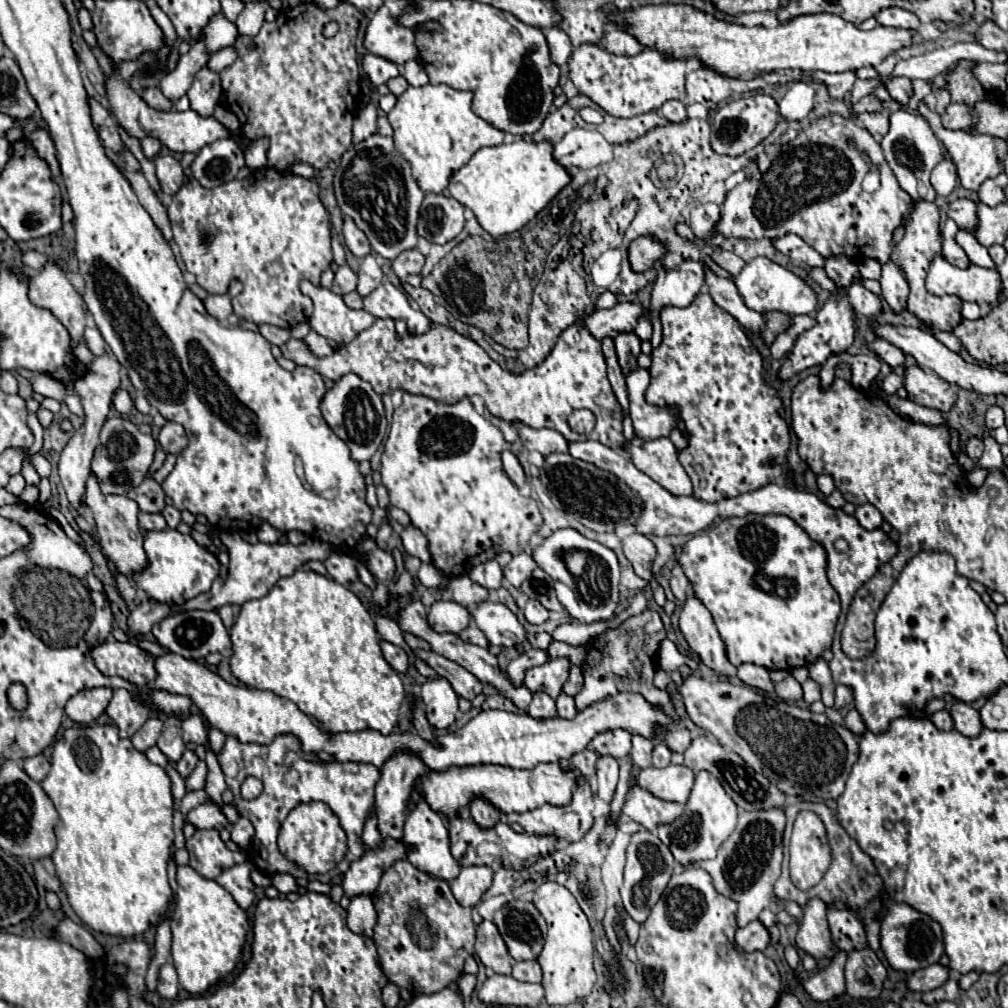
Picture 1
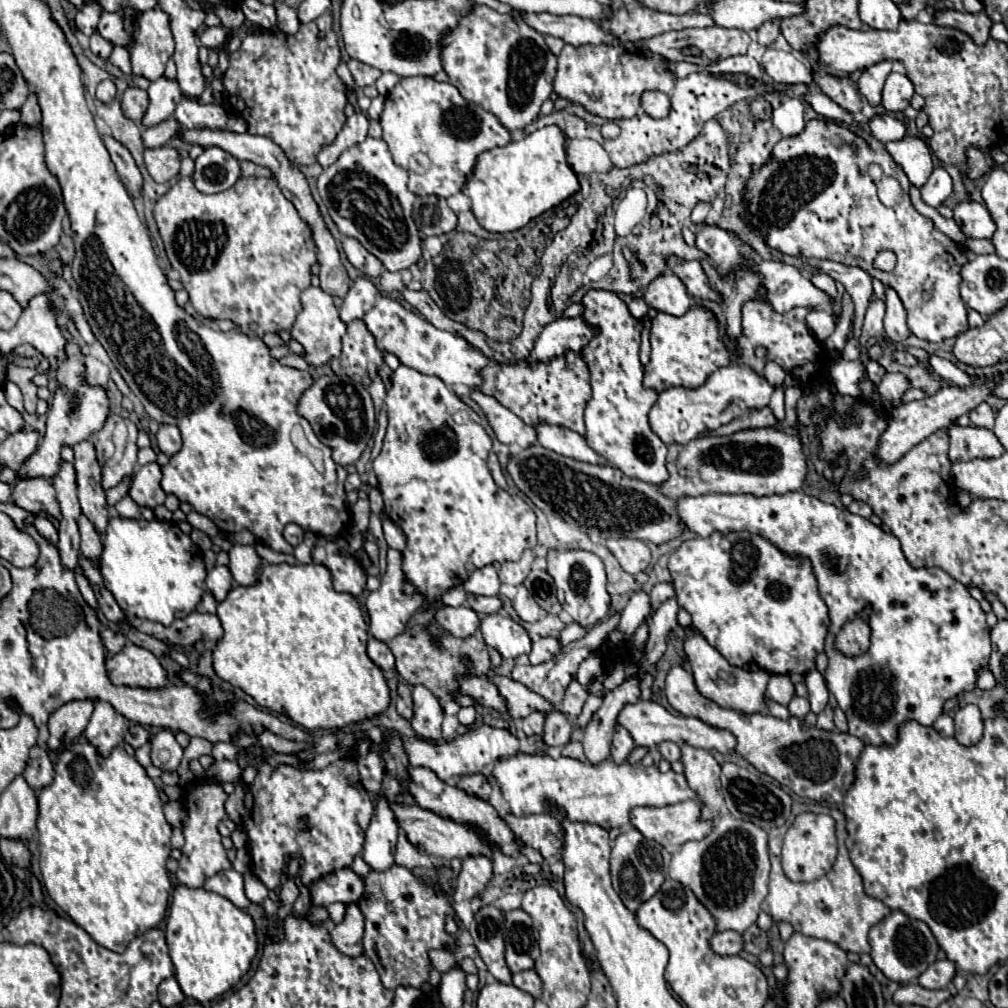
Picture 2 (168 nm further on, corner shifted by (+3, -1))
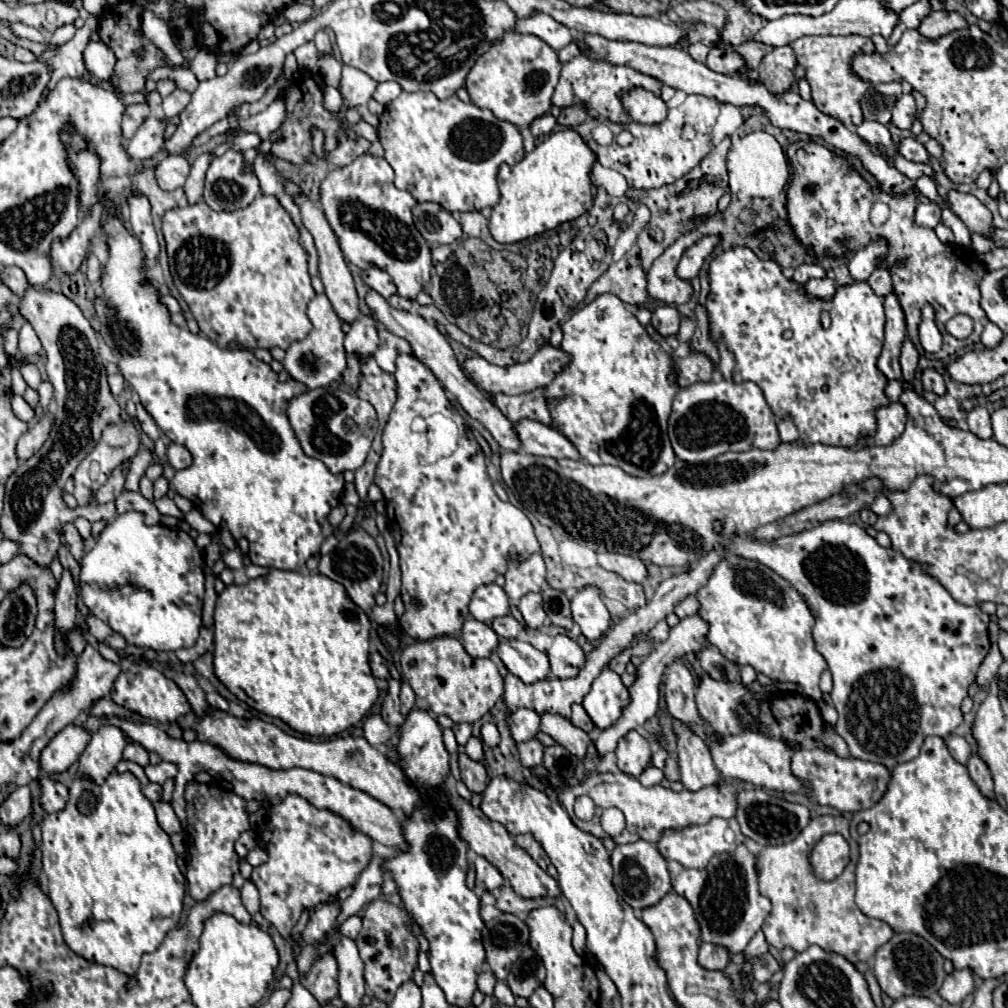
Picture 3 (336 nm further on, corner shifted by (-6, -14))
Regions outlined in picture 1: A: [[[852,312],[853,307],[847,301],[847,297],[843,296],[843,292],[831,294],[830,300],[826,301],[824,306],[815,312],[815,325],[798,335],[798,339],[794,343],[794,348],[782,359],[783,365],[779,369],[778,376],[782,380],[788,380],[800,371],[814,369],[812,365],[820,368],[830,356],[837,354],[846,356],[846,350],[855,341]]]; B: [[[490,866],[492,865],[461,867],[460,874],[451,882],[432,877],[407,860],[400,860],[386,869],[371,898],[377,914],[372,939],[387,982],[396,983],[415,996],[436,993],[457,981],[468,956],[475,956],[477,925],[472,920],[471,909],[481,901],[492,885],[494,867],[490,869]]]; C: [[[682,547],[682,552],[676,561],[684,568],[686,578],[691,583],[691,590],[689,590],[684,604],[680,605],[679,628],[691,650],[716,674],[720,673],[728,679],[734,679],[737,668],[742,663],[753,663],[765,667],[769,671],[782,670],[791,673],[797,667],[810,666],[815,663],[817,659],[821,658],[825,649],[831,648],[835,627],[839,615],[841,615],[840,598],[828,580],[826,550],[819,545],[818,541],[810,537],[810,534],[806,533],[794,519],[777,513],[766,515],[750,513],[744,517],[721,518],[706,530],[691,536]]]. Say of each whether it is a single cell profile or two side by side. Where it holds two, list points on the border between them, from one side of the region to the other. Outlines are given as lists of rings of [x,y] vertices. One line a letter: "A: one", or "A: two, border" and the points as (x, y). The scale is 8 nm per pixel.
A: one
B: two, border (449, 882), (449, 889), (455, 900), (459, 904), (471, 908)
C: two, border (692, 589), (695, 596), (711, 614), (718, 636), (724, 646), (725, 657), (736, 668)

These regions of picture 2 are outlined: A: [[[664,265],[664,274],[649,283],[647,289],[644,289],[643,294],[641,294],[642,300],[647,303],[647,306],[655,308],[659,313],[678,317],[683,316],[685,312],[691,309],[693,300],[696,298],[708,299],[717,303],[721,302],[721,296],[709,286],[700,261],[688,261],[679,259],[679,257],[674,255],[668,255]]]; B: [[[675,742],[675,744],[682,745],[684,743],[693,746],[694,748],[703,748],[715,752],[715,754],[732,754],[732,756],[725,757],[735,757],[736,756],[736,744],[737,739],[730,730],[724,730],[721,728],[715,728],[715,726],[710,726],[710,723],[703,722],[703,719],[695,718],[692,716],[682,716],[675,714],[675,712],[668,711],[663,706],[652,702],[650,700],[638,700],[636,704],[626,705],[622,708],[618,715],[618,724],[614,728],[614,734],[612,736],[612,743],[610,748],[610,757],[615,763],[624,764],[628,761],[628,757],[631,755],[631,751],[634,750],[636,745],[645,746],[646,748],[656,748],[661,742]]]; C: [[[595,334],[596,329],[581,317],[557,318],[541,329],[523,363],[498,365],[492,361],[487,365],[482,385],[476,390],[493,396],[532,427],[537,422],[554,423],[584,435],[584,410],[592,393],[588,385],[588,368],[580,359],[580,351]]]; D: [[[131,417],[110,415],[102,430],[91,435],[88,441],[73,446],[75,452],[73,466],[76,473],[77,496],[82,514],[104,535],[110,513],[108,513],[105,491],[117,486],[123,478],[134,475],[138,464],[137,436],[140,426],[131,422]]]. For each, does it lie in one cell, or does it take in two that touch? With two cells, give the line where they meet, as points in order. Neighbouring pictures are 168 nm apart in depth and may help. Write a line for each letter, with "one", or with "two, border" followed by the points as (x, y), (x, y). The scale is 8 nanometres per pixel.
A: two, border (665, 272), (671, 272), (682, 283), (686, 292), (693, 299)
B: two, border (618, 724), (620, 723), (629, 732), (636, 744)
C: two, border (579, 352), (566, 352), (545, 363), (522, 363)
D: two, border (90, 440), (95, 450), (95, 457), (100, 465), (100, 485), (105, 490)

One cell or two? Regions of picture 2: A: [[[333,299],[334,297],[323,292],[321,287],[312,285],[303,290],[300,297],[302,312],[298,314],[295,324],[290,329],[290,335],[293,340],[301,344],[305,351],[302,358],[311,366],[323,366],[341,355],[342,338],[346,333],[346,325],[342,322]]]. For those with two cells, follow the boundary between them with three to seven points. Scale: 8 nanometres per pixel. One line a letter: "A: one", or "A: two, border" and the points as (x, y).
A: one

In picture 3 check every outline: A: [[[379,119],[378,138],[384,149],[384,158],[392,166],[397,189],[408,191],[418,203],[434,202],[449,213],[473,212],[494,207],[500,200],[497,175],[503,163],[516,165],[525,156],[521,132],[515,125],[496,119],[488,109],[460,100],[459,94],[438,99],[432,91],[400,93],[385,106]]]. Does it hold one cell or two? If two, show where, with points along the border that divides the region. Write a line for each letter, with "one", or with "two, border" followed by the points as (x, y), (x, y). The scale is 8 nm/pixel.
A: one

